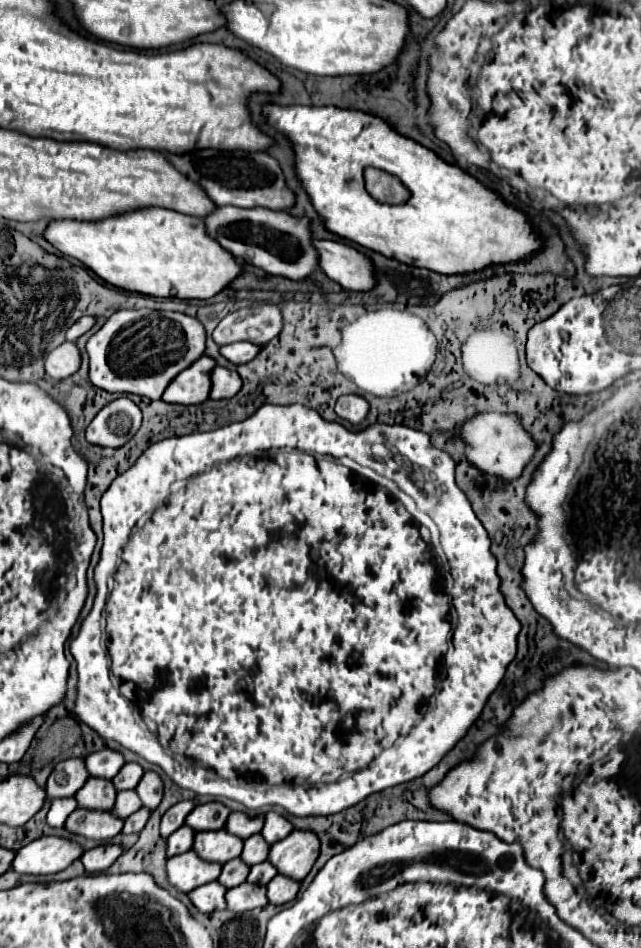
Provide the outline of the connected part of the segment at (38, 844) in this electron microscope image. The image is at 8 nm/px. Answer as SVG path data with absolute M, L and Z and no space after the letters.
M46 835L22 847L16 853L12 869L30 875L50 875L72 865L76 859L82 857L82 853L84 849L70 839Z

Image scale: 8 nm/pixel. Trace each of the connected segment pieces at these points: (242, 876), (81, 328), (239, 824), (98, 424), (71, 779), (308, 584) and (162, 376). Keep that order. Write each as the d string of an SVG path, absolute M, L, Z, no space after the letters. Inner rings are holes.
M238 857L238 859L230 859L228 863L222 865L222 873L220 873L218 881L220 881L222 885L226 885L228 889L230 889L230 887L236 887L236 885L240 885L240 883L246 881L248 869L250 869L250 867L248 867L240 857Z
M82 317L82 319L78 319L78 321L68 329L68 333L66 333L66 341L76 341L80 335L84 335L86 331L90 331L94 323L96 323L94 317Z
M230 813L228 821L226 821L226 831L240 837L240 839L248 839L250 835L256 835L262 831L264 825L264 815L246 815L246 813Z
M120 397L108 403L94 417L94 421L86 429L86 439L94 445L116 449L134 437L140 427L140 421L142 413L138 405L128 397Z
M84 757L60 761L46 783L46 793L50 799L58 797L72 797L88 779Z
M296 403L296 405L264 405L264 407L260 407L260 409L258 409L258 411L256 411L256 413L254 413L254 415L252 415L252 417L248 417L248 419L244 419L244 421L240 421L240 423L232 423L232 425L226 425L226 427L220 427L220 429L214 429L214 431L208 431L208 433L192 433L192 435L184 435L184 437L178 437L178 439L162 439L162 441L158 441L158 443L154 443L154 445L150 445L150 447L148 447L148 449L146 449L146 451L144 451L144 453L142 453L142 455L140 455L140 457L138 457L138 461L136 461L136 463L134 463L134 465L132 465L132 467L130 467L130 469L128 469L128 471L126 471L126 473L122 473L122 475L120 475L120 477L116 477L116 479L114 479L114 481L112 481L112 485L110 485L110 487L108 487L108 489L106 489L106 493L104 493L104 495L102 495L102 517L104 517L104 545L102 545L102 548L101 548L101 552L100 552L100 560L99 560L99 562L98 562L98 564L97 564L97 565L96 565L96 567L95 567L95 569L94 569L94 580L95 580L95 583L96 583L96 587L97 587L97 592L96 592L96 596L95 596L95 599L94 599L94 607L92 607L92 611L90 611L90 613L88 613L88 617L86 617L86 619L84 619L84 621L82 621L82 627L80 627L80 633L78 633L78 637L76 637L76 639L74 639L74 641L72 641L72 643L70 643L70 653L72 653L72 655L74 655L74 659L76 659L76 663L78 663L78 675L80 675L80 679L78 679L78 699L76 699L76 705L74 705L74 713L76 713L76 715L78 715L78 717L80 717L80 721L84 721L84 723L86 723L86 725L88 725L88 727L92 727L92 729L94 729L94 731L96 731L96 733L98 733L98 735L100 735L100 737L104 737L104 739L114 739L114 741L118 741L118 743L120 743L120 745L122 745L122 747L126 747L126 749L130 749L130 751L134 751L134 753L138 753L138 755L142 755L142 757L144 757L144 759L146 759L146 761L150 761L150 763L156 763L156 765L160 765L160 767L162 767L162 769L164 769L164 771L166 771L166 773L168 773L168 775L170 775L170 777L172 777L172 781L174 781L174 783L178 783L178 785L180 785L180 787L182 787L182 789L190 789L190 791L194 791L194 793L196 793L196 794L197 794L197 795L206 795L206 793L208 793L208 795L209 795L209 796L212 796L212 797L215 797L215 798L219 798L219 797L225 797L225 798L228 798L228 799L234 799L234 801L240 801L240 803L242 803L242 805L246 805L246 807L248 807L248 809L260 809L260 807L264 807L264 805L278 805L278 807L284 807L284 809L286 809L286 811L288 811L288 813L292 813L292 815L298 815L298 817L306 817L306 815L332 815L332 813L340 813L340 811L342 811L342 809L346 809L346 807L352 807L352 805L356 805L356 803L358 803L358 801L362 801L362 799L364 799L364 797L368 797L368 795L372 795L372 793L378 793L378 791L384 791L384 789L388 789L388 787L394 787L394 785L400 785L400 783L406 783L406 781L412 781L412 779L416 779L416 777L422 777L422 775L424 775L424 773L426 773L426 771L430 771L430 769L432 769L432 767L434 767L434 765L436 765L436 763L438 763L438 761L440 761L440 759L442 759L442 757L444 757L444 755L446 755L446 753L448 753L448 751L450 751L450 749L452 749L452 747L454 747L454 745L456 745L456 743L458 743L458 741L460 741L460 737L464 737L464 735L466 735L466 731L468 731L468 729L470 729L470 725L472 725L472 723L474 723L474 721L476 721L476 719L478 719L478 717L480 717L480 711L482 711L482 707L484 707L484 703L486 703L486 701L488 701L488 697L490 697L490 695L492 695L492 691L494 691L494 689L496 689L496 687L498 687L498 685L500 685L500 681L502 681L502 677L504 677L504 673L506 673L506 667L508 667L508 663L510 663L510 661L512 661L512 659L514 659L514 655L516 655L516 637L518 637L518 633L520 633L520 621L518 621L518 619L516 619L516 617L514 617L514 613L512 613L512 611L510 611L510 609L508 609L508 605L506 605L506 603L504 603L504 595L502 595L502 593L500 593L500 577L498 577L498 575L496 575L496 559L494 559L494 557L492 557L492 553L490 553L490 539L488 539L488 533L486 533L486 529L484 529L484 527L482 527L482 523L480 523L480 521L478 521L478 517L476 517L476 515L474 515L474 511L472 511L472 507L470 507L470 501L468 501L468 499L466 499L466 495L464 495L464 493L462 493L462 491L460 491L460 489L458 489L458 485L456 485L456 481L454 481L454 461L452 461L452 459L450 459L450 457L448 457L448 455L446 455L446 453L444 453L444 451L438 451L438 449L436 449L436 447L432 447L432 445L430 445L430 437L428 437L428 435L426 435L426 433L422 433L422 431L416 431L416 429L410 429L410 427L406 427L406 425L380 425L380 423L376 423L376 425L370 425L370 427L366 427L366 429L364 429L364 431L356 431L356 433L354 433L354 431L348 431L348 429L346 429L346 427L342 427L342 425L338 425L338 423L334 423L334 421L326 421L326 419L324 419L324 417L322 417L322 415L320 415L320 413L318 413L318 411L314 411L314 409L310 409L310 407L304 407L304 405L298 405L298 403ZM376 443L378 443L378 445L384 445L384 447L386 447L386 451L388 451L388 455L386 455L386 457L378 457L378 455L376 455L376 453L374 453L374 449L372 449L372 447L374 447L374 445L376 445ZM447 569L448 569L448 570L449 570L449 572L450 572L450 574L451 574L451 576L452 576L452 577L453 577L453 579L454 579L454 583L453 583L453 585L452 585L452 586L451 586L451 587L449 587L449 588L447 588L447 587L446 587L446 581L445 581L445 585L444 585L444 591L442 591L442 593L422 593L422 589L428 589L428 591L430 591L430 587L432 587L432 583L434 583L434 589L436 589L436 585L438 585L438 583L440 583L440 589L442 589L442 579L440 579L440 575L441 575L441 577L443 577L443 579L444 579L444 580L445 580L445 573L446 573L446 570L447 570ZM451 606L453 606L453 607L454 607L454 608L455 608L455 609L456 609L456 611L457 611L457 613L458 613L458 623L457 623L457 625L456 625L456 629L454 629L454 633L450 633L450 631L452 631L452 625L450 625L450 608L451 608ZM450 637L452 637L452 643L454 643L454 659L452 659L452 665L450 665L450 673L446 673L446 667L444 667L444 673L442 673L442 657L444 657L444 655L446 655L446 649L448 649L448 647L450 647ZM110 659L112 659L112 675L114 675L114 677L116 677L116 679L118 679L118 687L120 687L120 689L122 689L122 693L124 693L124 695L126 695L126 697L128 697L128 699L130 699L130 701L128 701L128 699L126 699L126 697L124 697L124 695L122 695L122 693L120 693L120 691L118 691L118 689L116 689L116 687L114 687L114 685L112 685L112 681L110 681ZM430 695L432 695L432 697L431 697L431 698L430 698L430 699L429 699L429 705L428 705L428 709L426 709L426 711L427 711L427 712L428 712L428 713L422 713L422 705L424 705L424 703L426 703L426 701L424 701L424 699L426 699L426 697L430 697ZM132 703L136 703L136 705L140 705L140 713L142 713L142 719L144 719L144 723L146 723L146 727L148 727L148 731L150 731L150 733L154 733L154 737L152 737L152 735L148 735L148 733L146 733L146 731L144 731L144 727L140 727L140 725L138 725L138 723L136 723L136 719L134 719L134 715L132 715L132 712L139 712L139 711L137 711L137 707L138 707L138 706L136 706L136 711L135 711L135 705L133 705L133 704L132 704Z
M130 309L116 311L100 331L96 331L86 345L90 355L90 381L110 393L134 393L148 399L160 399L170 381L190 367L196 359L204 355L206 349L206 331L196 317L172 311L152 311L152 309Z

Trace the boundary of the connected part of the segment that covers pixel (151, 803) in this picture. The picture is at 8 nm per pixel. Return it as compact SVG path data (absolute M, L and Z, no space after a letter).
M146 771L144 777L140 779L138 787L136 787L136 793L140 795L144 807L158 807L160 801L162 801L162 779L158 773L154 771Z

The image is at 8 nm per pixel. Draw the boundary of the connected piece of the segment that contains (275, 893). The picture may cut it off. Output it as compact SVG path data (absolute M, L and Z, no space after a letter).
M278 873L268 883L268 901L274 905L284 905L284 903L292 901L298 895L298 891L300 891L300 881Z

